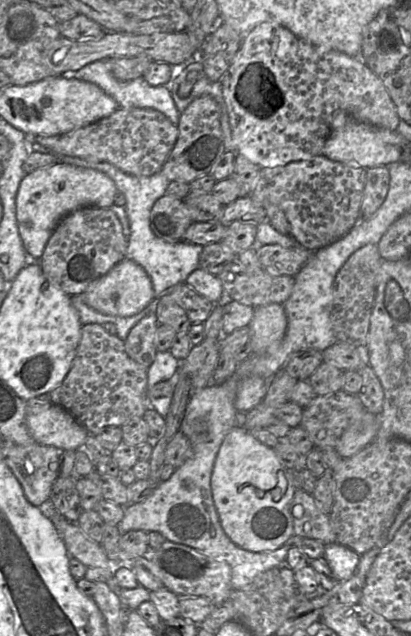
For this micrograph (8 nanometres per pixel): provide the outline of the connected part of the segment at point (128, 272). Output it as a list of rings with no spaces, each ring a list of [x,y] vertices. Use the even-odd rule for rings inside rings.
[[[124,258],[121,262],[116,264],[109,272],[94,281],[83,294],[75,295],[81,296],[85,303],[94,310],[107,315],[114,315],[120,317],[130,317],[140,313],[144,310],[154,299],[154,291],[151,279],[147,272],[138,263]]]

